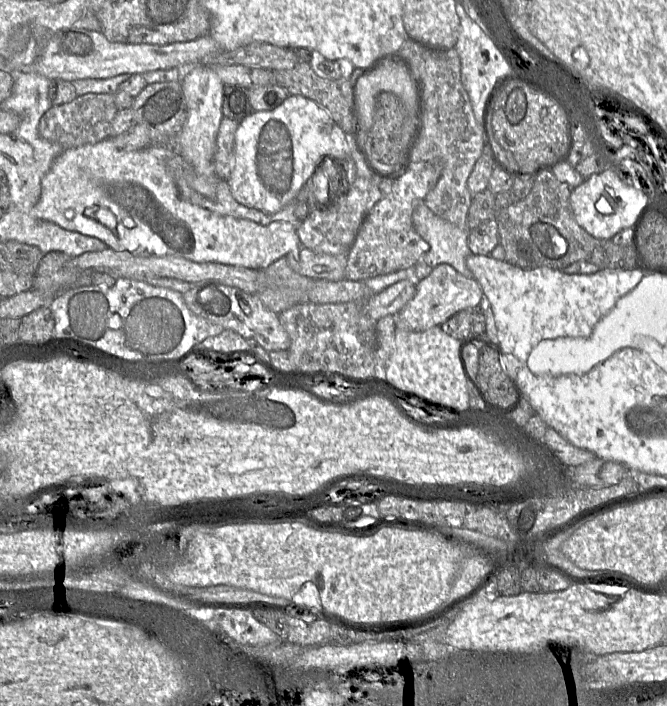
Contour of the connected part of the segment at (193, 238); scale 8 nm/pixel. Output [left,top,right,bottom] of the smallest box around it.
[35,137,301,269]

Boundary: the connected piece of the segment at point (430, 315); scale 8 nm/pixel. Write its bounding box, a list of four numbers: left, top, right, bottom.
[396,263,485,331]

